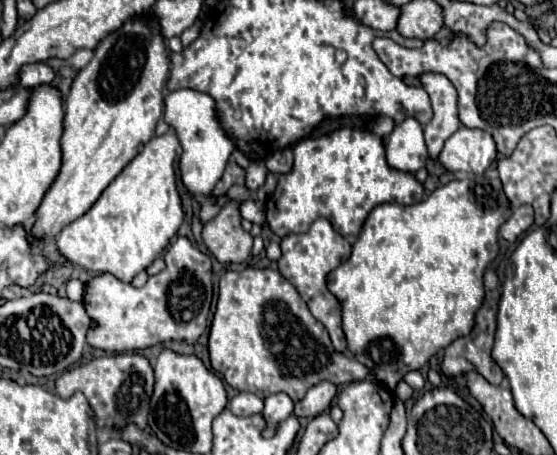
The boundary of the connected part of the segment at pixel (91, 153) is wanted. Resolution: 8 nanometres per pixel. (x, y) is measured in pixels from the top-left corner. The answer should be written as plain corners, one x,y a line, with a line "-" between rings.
131,18
119,30
109,34
95,48
91,62
75,76
71,92
65,100
65,120
61,136
61,170
45,192
31,228
33,242
55,238
65,226
81,218
111,184
111,180
143,150
155,132
157,120
163,116
163,86
169,76
169,52
163,46
157,22
153,18

